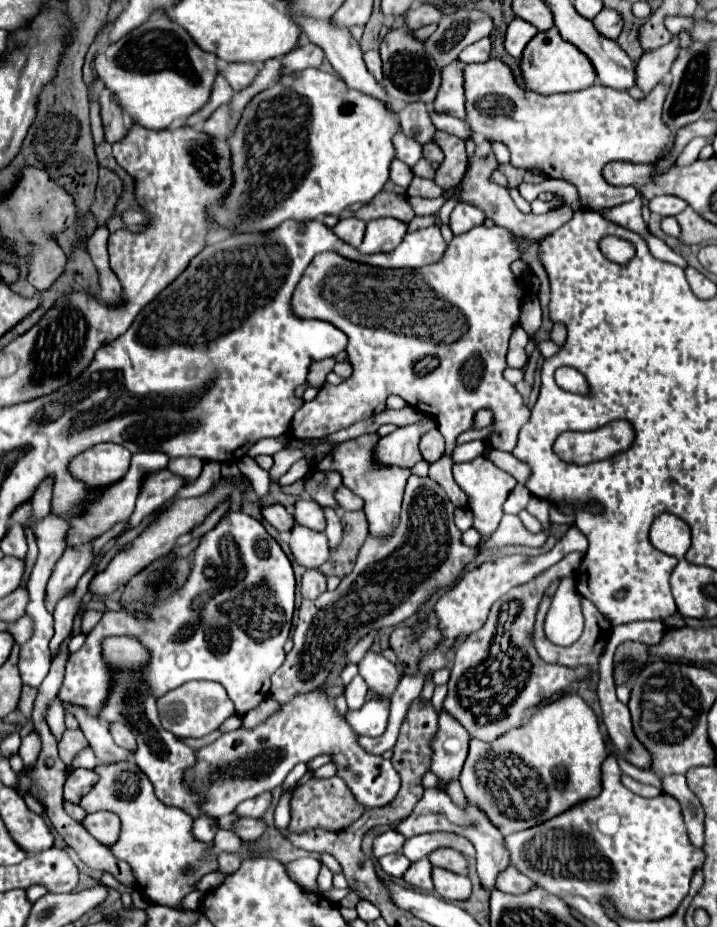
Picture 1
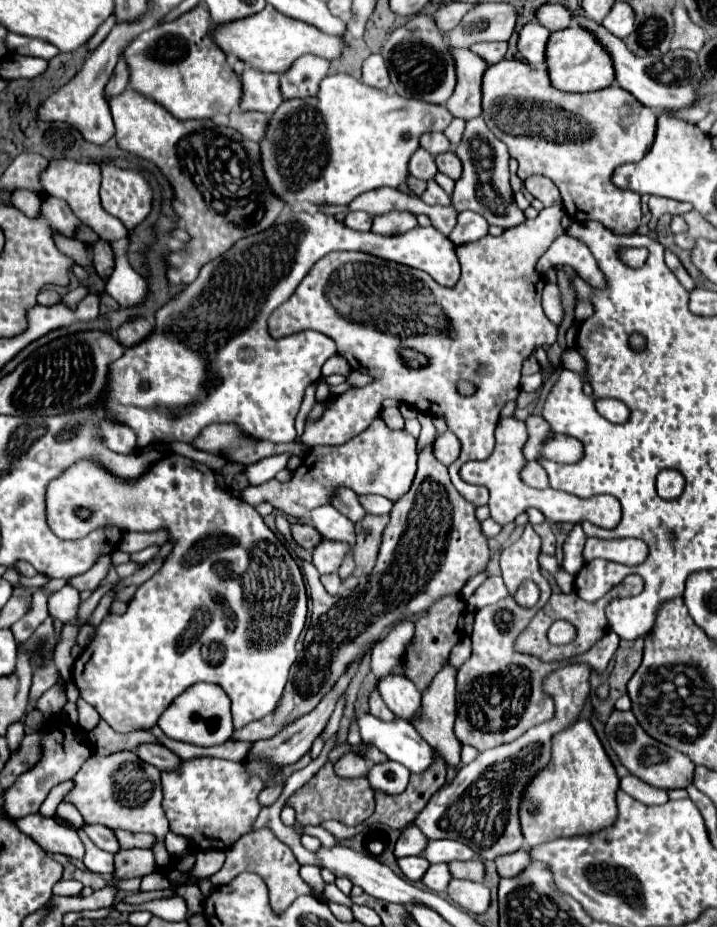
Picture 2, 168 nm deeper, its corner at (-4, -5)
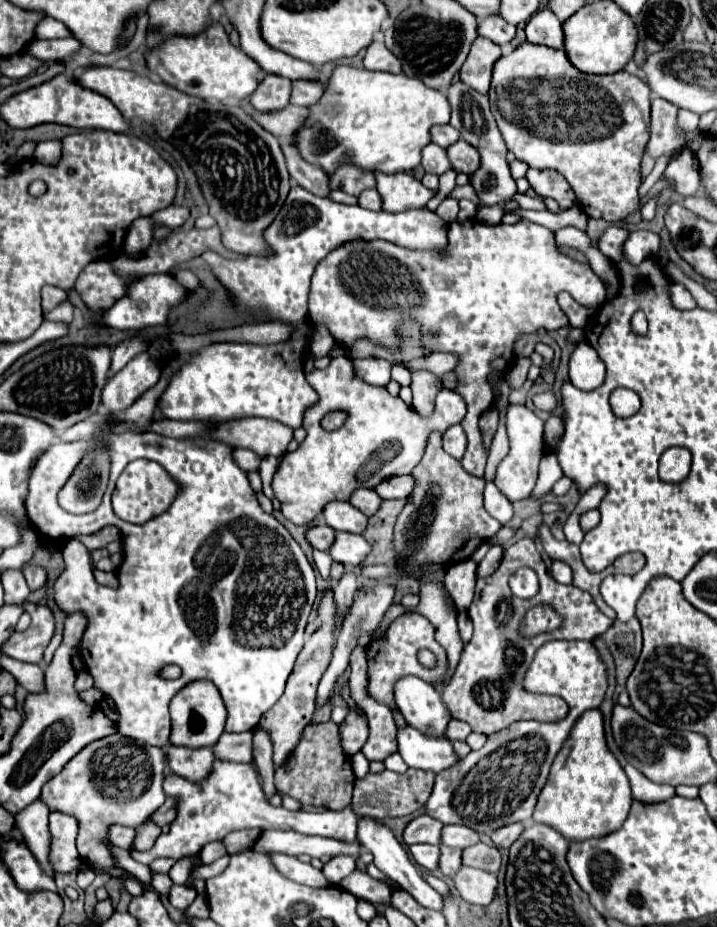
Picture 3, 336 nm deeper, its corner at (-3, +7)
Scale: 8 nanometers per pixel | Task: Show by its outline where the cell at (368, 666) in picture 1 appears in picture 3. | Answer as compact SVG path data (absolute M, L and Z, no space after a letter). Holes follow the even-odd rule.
M415 675L401 677L395 687L395 705L405 721L431 737L441 737L451 719L449 709L443 705L439 691Z

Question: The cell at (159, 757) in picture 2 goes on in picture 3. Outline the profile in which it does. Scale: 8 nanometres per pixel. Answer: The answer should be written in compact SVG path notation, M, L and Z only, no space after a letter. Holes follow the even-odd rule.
M169 743L165 747L165 755L167 755L167 767L173 773L187 777L191 781L203 781L213 763L211 747L189 749L189 747L177 747Z

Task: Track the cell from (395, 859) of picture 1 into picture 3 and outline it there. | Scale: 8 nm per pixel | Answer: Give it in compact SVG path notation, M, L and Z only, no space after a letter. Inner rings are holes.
M411 845L409 847L411 855L413 855L413 861L427 869L427 871L433 871L437 869L437 863L439 863L439 847L437 845Z

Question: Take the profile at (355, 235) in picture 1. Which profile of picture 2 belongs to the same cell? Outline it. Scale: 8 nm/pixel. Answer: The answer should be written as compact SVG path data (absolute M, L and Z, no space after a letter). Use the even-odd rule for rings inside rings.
M354 211L354 213L348 213L344 223L356 231L370 231L372 227L372 217L368 213L362 213L362 211Z

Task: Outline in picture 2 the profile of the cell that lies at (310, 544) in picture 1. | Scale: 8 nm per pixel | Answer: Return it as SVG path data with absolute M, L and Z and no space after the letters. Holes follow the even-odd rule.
M320 541L314 549L312 549L312 557L314 557L314 567L320 573L336 573L344 561L344 557L348 555L350 545L346 543L338 543L338 541Z

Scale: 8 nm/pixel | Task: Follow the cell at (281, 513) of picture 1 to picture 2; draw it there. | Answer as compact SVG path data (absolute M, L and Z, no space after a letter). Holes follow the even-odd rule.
M294 523L292 525L292 535L296 539L298 545L302 545L304 549L314 549L314 545L322 539L322 535L312 527L312 525L302 525L302 523Z

